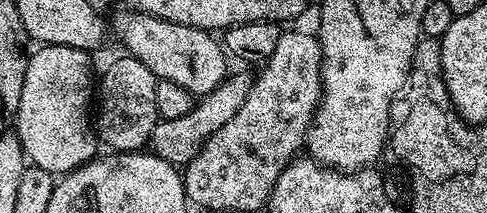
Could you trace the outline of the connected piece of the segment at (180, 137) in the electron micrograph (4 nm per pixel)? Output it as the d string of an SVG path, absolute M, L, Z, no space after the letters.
M232 71L208 96L192 103L189 114L183 114L181 118L172 120L160 119L149 141L150 151L165 162L186 166L199 153L200 146L210 136L217 134L217 130L221 130L221 126L225 126L225 122L229 122L229 118L233 118L233 114L237 114L241 106L245 106L245 98L249 98L252 83L252 73Z

